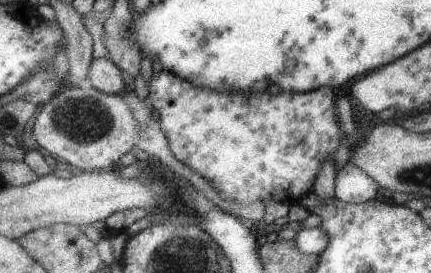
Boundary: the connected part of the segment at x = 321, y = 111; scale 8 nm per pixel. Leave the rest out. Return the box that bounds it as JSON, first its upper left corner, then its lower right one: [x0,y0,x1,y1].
[149,70,343,204]

